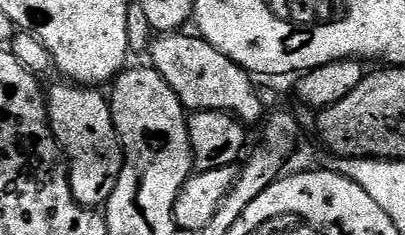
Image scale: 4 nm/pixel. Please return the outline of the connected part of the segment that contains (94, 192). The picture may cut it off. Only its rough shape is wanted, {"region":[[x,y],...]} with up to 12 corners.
{"region":[[60,81],[46,118],[72,195],[107,204],[122,162],[109,100]]}

